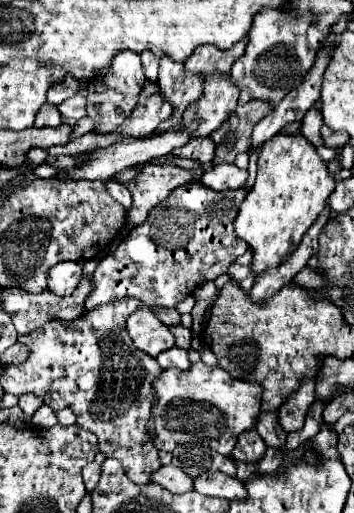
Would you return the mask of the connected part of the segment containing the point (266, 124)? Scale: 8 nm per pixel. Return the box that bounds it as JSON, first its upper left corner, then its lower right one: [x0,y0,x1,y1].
[251,50,329,150]

